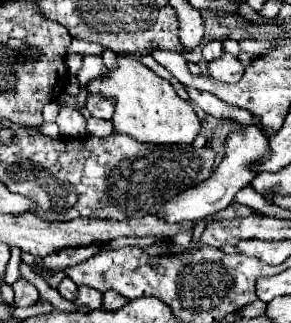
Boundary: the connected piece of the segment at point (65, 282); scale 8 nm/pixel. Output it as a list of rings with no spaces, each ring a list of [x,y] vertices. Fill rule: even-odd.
[[[64,277],[64,279],[62,279],[62,283],[58,285],[58,293],[60,293],[64,299],[74,301],[74,299],[76,299],[76,295],[78,295],[78,287],[76,287],[76,283],[74,283],[72,279]]]

